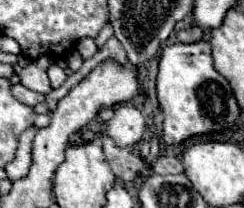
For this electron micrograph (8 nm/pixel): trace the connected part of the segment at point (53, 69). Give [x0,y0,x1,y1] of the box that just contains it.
[48,63,66,89]

